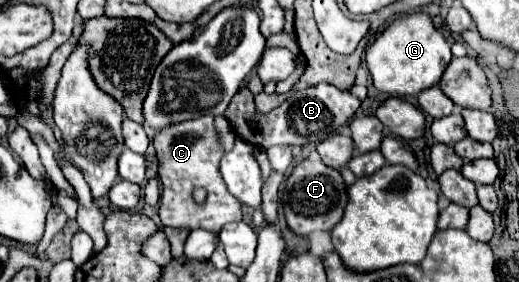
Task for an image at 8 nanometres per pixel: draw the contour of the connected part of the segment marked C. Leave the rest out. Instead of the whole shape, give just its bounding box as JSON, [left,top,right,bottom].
[153,116,241,234]

